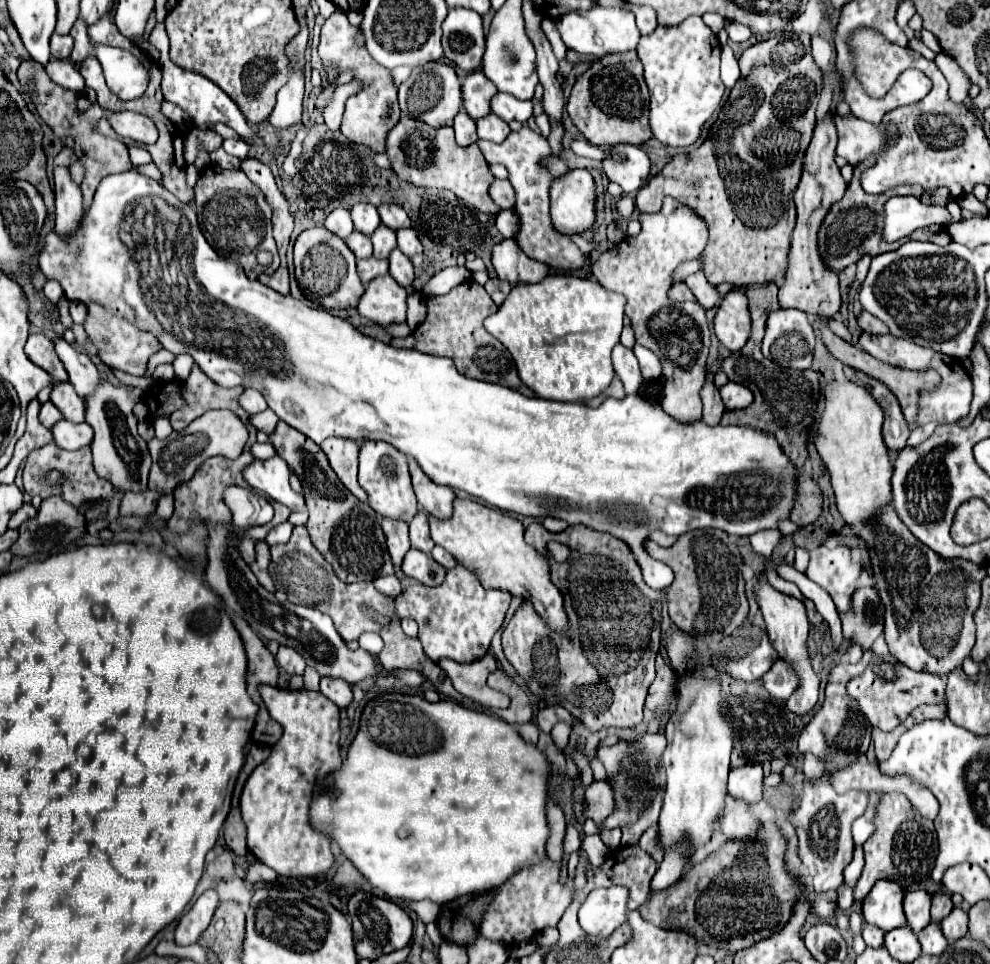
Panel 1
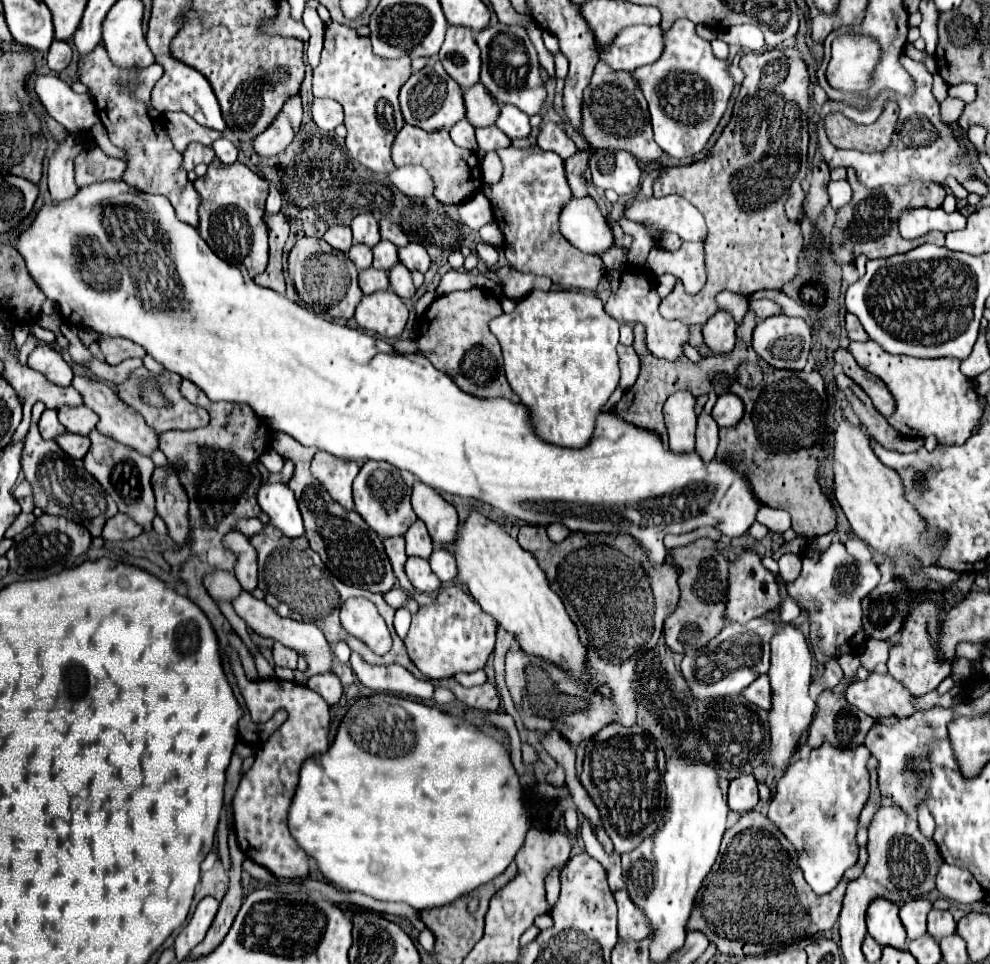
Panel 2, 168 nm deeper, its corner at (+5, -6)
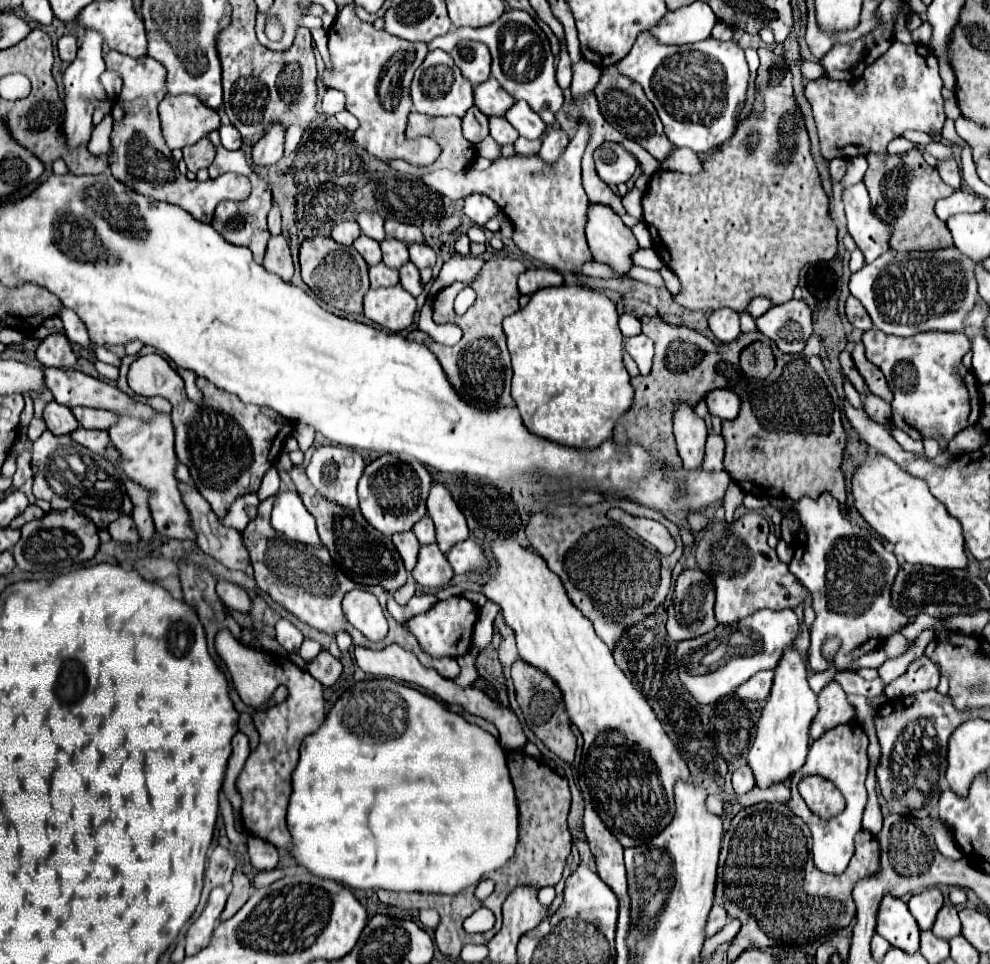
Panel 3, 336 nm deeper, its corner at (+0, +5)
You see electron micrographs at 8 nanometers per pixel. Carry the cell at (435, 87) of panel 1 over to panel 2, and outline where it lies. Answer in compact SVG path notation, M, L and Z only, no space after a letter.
M435 60L433 64L427 64L423 70L413 72L413 76L401 88L399 102L401 102L401 112L405 122L411 126L423 128L425 132L449 130L455 122L465 118L461 88L455 80L451 80L451 76L447 76L439 60Z

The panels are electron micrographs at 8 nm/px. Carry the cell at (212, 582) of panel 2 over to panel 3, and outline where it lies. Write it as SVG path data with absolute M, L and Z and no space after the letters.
M220 581L216 585L216 593L222 599L222 603L232 609L232 611L240 611L246 613L250 609L250 597L246 593L244 587L236 585L236 583L228 583L228 581Z

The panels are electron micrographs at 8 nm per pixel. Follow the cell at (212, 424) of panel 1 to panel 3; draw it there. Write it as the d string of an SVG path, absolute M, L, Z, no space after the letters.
M182 481L178 483L178 489L180 489L182 501L184 501L184 505L186 505L188 513L190 513L190 527L192 527L194 533L196 533L196 543L198 543L198 547L200 547L206 555L210 555L210 557L214 557L216 561L220 561L222 565L226 565L228 569L246 571L246 567L250 565L250 557L248 557L248 549L246 549L246 545L244 545L242 533L236 531L236 529L232 529L232 527L226 527L226 525L214 515L214 511L210 509L208 501L204 501L204 497L198 493L198 489L194 489L192 485L182 483Z

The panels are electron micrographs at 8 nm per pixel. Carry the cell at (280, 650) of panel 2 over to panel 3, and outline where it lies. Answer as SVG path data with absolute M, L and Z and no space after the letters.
M280 619L276 623L276 641L288 651L288 653L296 653L300 649L304 636L300 633L300 629L296 625L292 625L286 619Z

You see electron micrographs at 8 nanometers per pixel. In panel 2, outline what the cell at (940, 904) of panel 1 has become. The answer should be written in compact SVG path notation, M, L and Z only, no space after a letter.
M931 910L927 916L927 934L935 940L955 934L955 920L949 910Z

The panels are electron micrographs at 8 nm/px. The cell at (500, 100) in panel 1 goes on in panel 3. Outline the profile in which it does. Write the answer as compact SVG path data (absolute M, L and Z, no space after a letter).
M516 101L508 113L506 119L512 123L512 127L526 139L538 139L544 133L544 121L526 105L526 101Z

